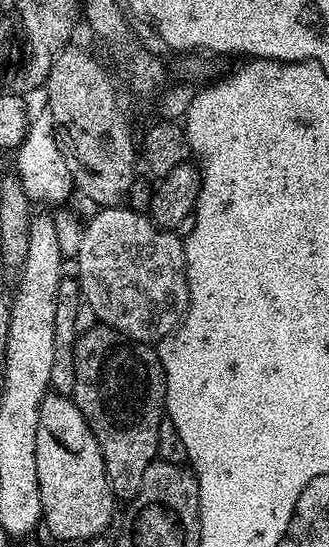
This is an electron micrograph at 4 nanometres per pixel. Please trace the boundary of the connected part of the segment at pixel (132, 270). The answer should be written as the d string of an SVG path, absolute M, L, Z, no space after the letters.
M129 206L99 207L90 217L90 225L78 240L76 279L81 299L90 303L91 310L102 319L99 321L105 327L123 332L129 340L149 345L165 340L185 321L186 309L190 306L183 237L159 228L147 213L137 212Z

